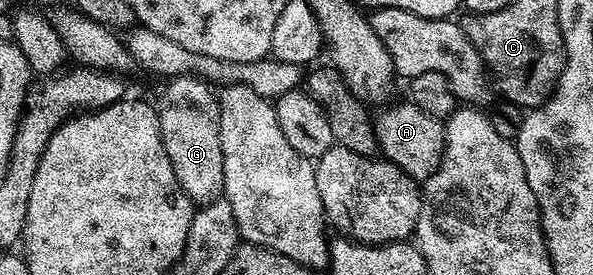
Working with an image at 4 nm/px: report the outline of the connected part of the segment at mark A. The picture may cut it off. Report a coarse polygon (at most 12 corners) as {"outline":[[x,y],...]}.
{"outline":[[409,101],[374,119],[381,154],[408,177],[436,173],[443,120]]}

